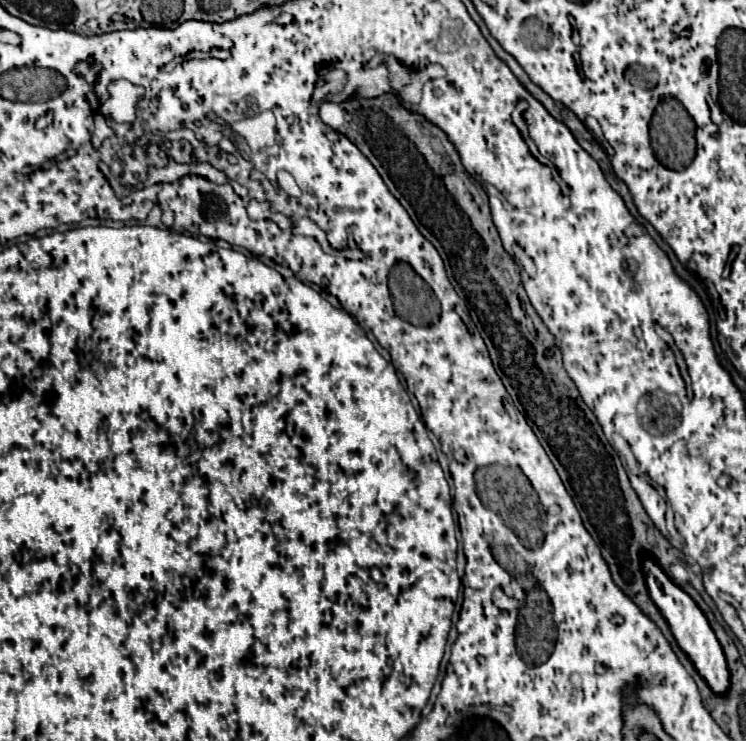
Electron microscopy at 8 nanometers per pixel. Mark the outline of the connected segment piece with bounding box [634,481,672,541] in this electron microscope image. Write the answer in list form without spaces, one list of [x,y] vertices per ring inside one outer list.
[[[640,481],[640,483],[634,483],[634,491],[638,493],[646,513],[650,515],[652,523],[660,529],[660,533],[672,541],[672,537],[668,535],[666,531],[666,521],[664,521],[664,515],[666,515],[666,501],[658,495],[658,491],[648,483],[648,481]]]

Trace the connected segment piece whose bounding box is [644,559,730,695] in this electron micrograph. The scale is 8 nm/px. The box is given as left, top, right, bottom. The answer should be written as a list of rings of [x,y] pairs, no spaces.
[[[646,559],[644,563],[644,571],[646,571],[646,583],[650,587],[650,595],[654,599],[654,603],[658,605],[660,613],[664,615],[664,619],[670,625],[670,631],[676,639],[676,643],[680,645],[680,649],[688,655],[688,659],[694,663],[696,671],[706,679],[708,687],[716,693],[716,695],[724,695],[730,689],[730,671],[728,671],[728,663],[724,657],[724,651],[712,631],[712,627],[708,625],[704,613],[700,611],[700,607],[690,599],[690,595],[686,595],[674,581],[670,581],[670,577],[652,561]]]

